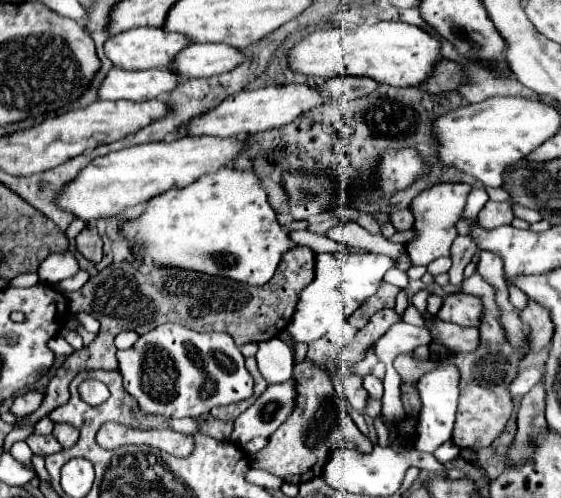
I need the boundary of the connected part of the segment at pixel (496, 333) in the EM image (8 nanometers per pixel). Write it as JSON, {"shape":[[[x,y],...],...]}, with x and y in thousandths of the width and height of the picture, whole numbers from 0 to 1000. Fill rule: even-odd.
{"shape":[[[843,550],[840,558],[825,562],[822,586],[857,598],[857,610],[865,618],[865,631],[861,631],[861,643],[854,655],[854,667],[857,667],[854,699],[840,711],[804,711],[790,723],[761,723],[758,731],[743,731],[743,727],[736,727],[733,711],[718,711],[704,723],[701,735],[715,751],[718,767],[743,767],[758,747],[775,743],[783,731],[811,727],[822,743],[822,795],[818,795],[815,843],[811,843],[811,859],[807,859],[807,884],[818,900],[836,900],[836,896],[865,900],[897,867],[897,859],[911,835],[914,807],[907,795],[907,771],[922,755],[925,715],[904,691],[900,671],[893,663],[893,651],[886,639],[889,618],[882,610],[882,582],[854,550]]]}

